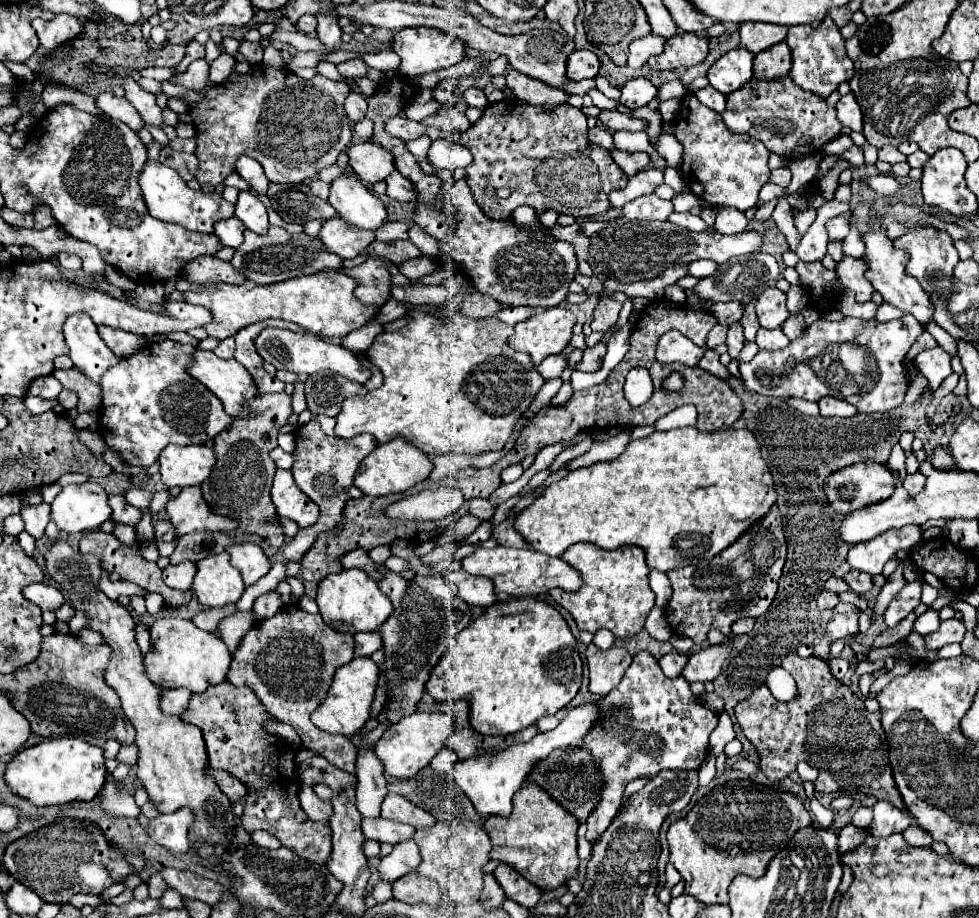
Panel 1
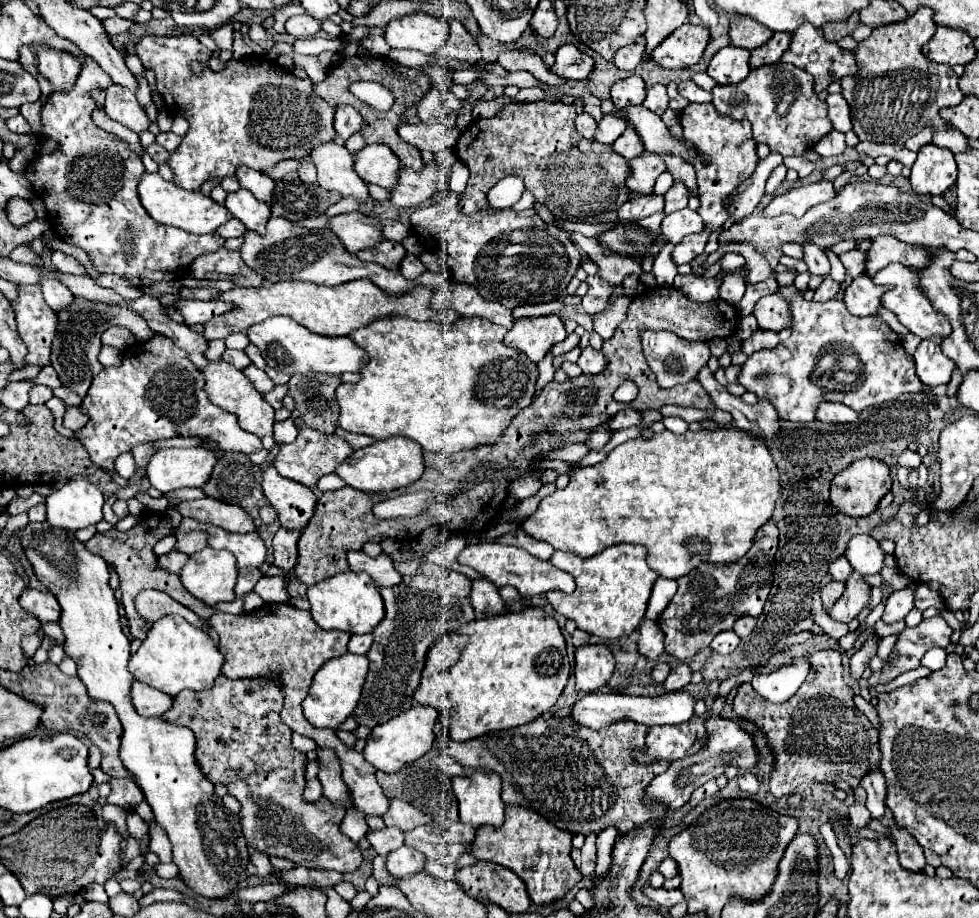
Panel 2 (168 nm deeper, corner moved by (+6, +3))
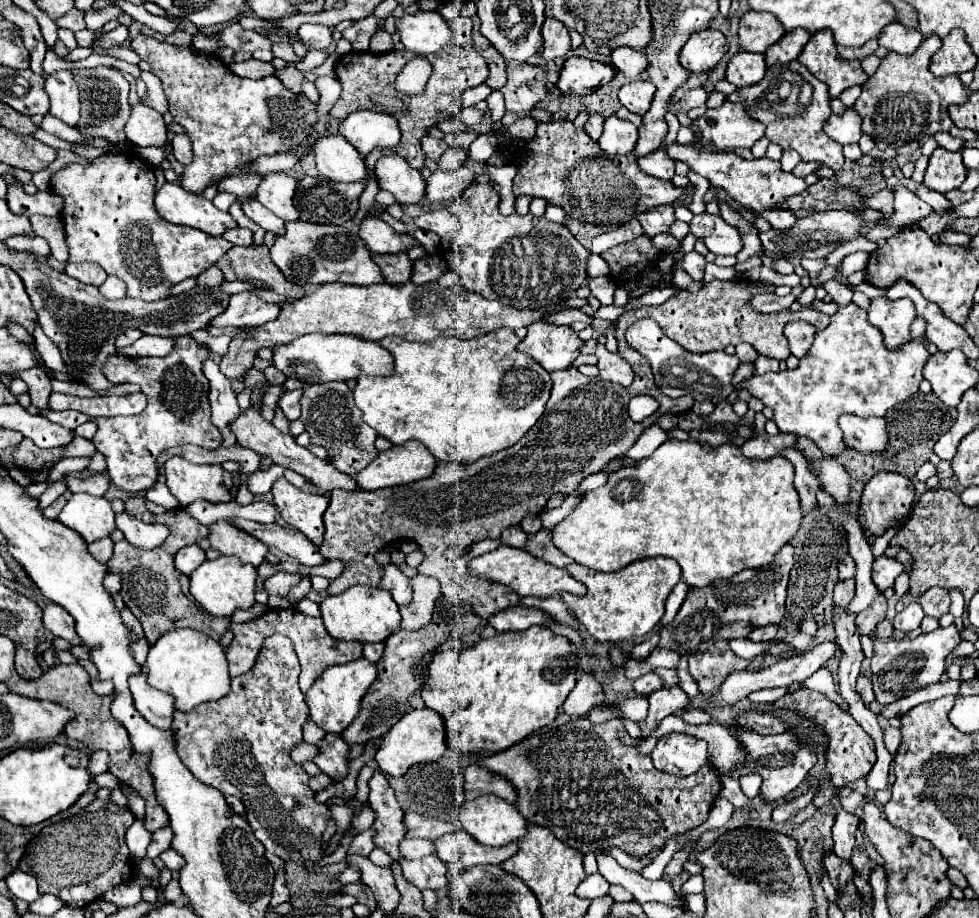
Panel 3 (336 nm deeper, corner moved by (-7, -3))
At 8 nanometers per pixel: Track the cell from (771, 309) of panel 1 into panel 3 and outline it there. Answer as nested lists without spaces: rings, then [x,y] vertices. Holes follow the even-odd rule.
[[[794,320],[794,322],[788,322],[788,324],[786,324],[784,334],[786,334],[786,338],[788,338],[790,352],[792,352],[796,358],[802,358],[802,356],[808,354],[810,346],[812,346],[812,342],[814,342],[816,328],[814,328],[810,322]]]

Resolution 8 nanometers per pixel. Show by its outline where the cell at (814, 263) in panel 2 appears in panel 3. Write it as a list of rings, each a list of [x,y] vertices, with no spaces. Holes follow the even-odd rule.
[[[830,280],[824,284],[824,290],[832,296],[832,302],[838,306],[846,306],[852,302],[852,290],[844,284],[840,284],[838,280]]]

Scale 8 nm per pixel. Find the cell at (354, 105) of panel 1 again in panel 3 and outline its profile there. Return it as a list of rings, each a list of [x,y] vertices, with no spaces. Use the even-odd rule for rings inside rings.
[[[358,110],[342,120],[338,132],[366,156],[374,148],[394,148],[400,142],[398,120],[392,114],[376,110]]]

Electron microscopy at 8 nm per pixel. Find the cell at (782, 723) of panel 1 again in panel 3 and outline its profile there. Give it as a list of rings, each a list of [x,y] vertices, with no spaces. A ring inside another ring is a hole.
[[[800,688],[794,692],[788,692],[784,698],[780,698],[778,702],[774,702],[776,708],[788,708],[794,712],[800,712],[812,720],[816,720],[828,734],[828,750],[826,750],[826,776],[830,776],[830,782],[836,790],[840,790],[842,786],[864,778],[870,768],[876,762],[876,752],[874,752],[874,742],[872,738],[862,730],[862,726],[844,710],[840,710],[840,706],[836,702],[832,702],[826,694],[816,692],[816,690],[808,690],[808,688]]]

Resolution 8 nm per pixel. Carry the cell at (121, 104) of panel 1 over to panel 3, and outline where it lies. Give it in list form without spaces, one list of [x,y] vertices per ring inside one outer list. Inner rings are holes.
[[[136,104],[132,106],[130,120],[126,124],[126,138],[134,146],[156,146],[164,148],[166,144],[166,124],[162,120],[162,114],[156,110]]]

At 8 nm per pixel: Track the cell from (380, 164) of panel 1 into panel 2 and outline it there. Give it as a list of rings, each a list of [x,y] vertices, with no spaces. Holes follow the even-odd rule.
[[[367,144],[365,148],[353,154],[353,162],[355,172],[369,184],[377,184],[387,190],[397,184],[399,158],[391,152],[389,146]]]

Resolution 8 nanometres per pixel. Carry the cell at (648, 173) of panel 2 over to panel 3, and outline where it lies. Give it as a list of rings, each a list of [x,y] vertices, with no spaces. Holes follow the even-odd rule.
[[[662,148],[654,150],[652,154],[646,154],[646,156],[638,158],[638,166],[640,166],[642,172],[646,172],[654,178],[670,180],[674,176],[674,160],[666,158],[666,152]]]

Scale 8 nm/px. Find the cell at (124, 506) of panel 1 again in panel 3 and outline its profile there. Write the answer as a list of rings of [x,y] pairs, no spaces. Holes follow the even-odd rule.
[[[126,512],[116,516],[116,528],[124,534],[124,540],[140,550],[152,550],[168,538],[168,528],[164,524],[146,524]]]

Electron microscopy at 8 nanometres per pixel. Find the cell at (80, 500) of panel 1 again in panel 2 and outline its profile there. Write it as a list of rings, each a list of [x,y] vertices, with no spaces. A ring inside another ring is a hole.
[[[69,480],[47,500],[47,522],[65,530],[79,530],[103,520],[103,492],[89,480]]]

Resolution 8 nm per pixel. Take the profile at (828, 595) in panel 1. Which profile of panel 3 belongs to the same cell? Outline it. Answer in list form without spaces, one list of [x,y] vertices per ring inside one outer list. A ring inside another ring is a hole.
[[[842,580],[834,588],[834,604],[846,608],[848,602],[854,598],[854,580]]]

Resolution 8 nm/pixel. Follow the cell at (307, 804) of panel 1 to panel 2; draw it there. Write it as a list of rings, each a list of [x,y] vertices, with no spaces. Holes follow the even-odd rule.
[[[317,778],[309,780],[307,786],[305,786],[305,792],[303,792],[303,800],[305,802],[315,802],[317,798],[321,798],[321,782]]]

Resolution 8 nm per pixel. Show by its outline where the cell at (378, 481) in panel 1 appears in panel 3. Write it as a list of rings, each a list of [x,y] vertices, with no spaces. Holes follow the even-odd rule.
[[[410,440],[380,452],[374,462],[356,476],[356,482],[362,490],[378,490],[428,478],[434,468],[436,458],[426,450],[426,446]]]

